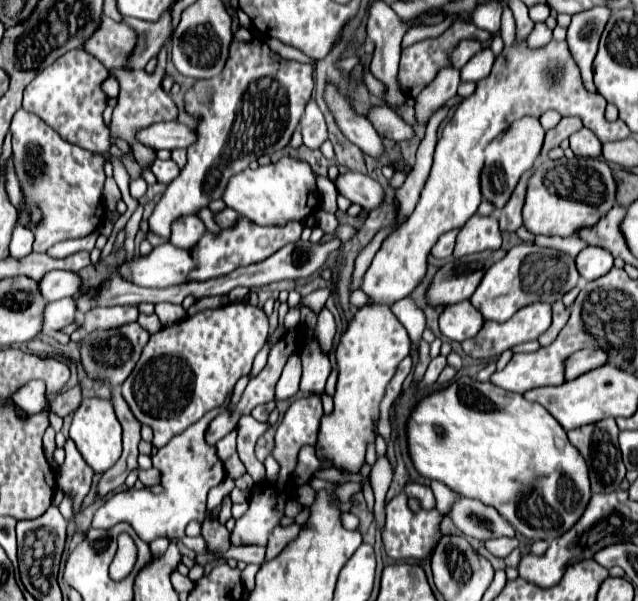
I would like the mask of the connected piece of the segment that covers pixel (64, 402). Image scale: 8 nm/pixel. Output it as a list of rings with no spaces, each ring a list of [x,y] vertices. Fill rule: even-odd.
[[[72,387],[72,389],[62,391],[60,395],[56,395],[50,403],[52,403],[52,411],[54,411],[56,415],[66,417],[66,415],[70,415],[70,413],[74,413],[74,411],[78,409],[80,401],[82,401],[82,391],[80,391],[80,387]]]

